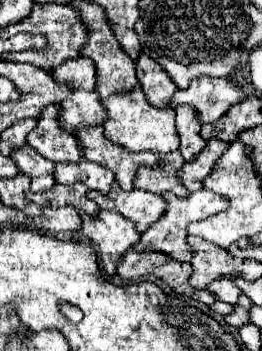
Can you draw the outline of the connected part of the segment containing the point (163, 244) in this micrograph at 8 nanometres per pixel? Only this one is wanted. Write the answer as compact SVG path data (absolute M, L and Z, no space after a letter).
M209 189L195 191L195 193L191 193L187 199L177 197L177 195L171 195L171 191L165 191L161 197L167 201L167 211L165 211L165 215L163 215L159 221L155 221L155 223L141 235L141 241L135 245L135 249L143 251L143 249L147 249L147 247L153 247L153 249L157 249L157 251L163 251L163 253L171 255L171 257L177 259L177 261L189 261L189 259L193 257L193 251L191 251L189 243L187 243L187 227L189 227L189 223L203 221L203 219L207 219L209 215L215 215L217 211L227 211L227 207L229 207L229 203L231 203L227 197L217 195L217 193L209 191Z

